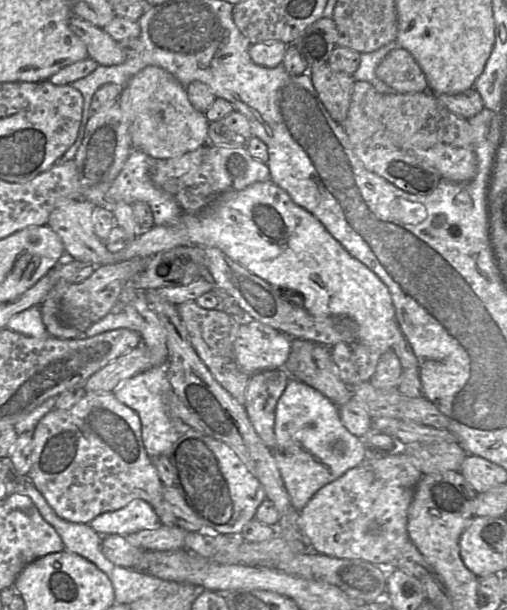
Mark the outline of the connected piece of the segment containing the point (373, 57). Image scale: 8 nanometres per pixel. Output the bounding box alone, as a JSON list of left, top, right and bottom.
[352,40,401,94]

